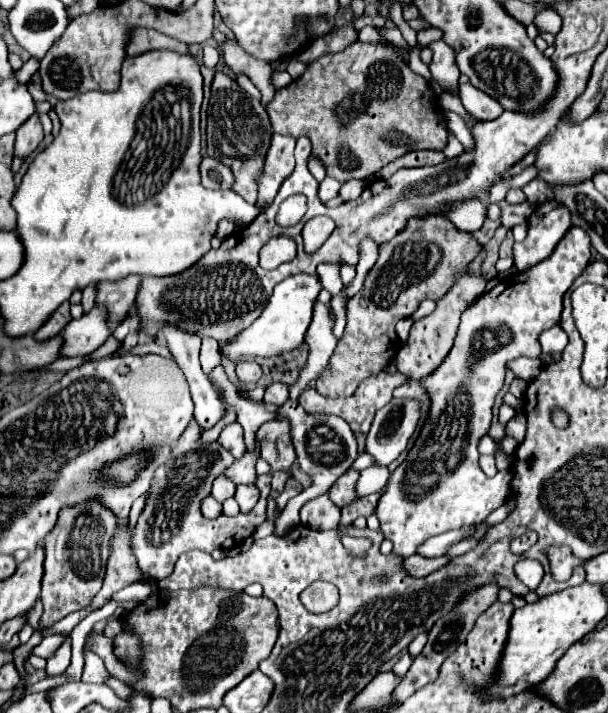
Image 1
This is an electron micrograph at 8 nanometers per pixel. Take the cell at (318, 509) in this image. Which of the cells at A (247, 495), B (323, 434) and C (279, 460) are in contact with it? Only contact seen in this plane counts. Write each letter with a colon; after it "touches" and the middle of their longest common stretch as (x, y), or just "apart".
A: apart
B: touches (308, 501)
C: apart

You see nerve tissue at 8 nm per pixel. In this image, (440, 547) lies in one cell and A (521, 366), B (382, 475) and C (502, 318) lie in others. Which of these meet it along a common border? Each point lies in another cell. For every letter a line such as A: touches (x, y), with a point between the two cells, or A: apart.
A: apart
B: apart
C: touches (443, 532)

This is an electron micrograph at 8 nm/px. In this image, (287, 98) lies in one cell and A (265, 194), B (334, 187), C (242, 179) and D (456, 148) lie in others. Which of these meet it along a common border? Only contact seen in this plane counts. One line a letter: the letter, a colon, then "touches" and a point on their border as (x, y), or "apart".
A: touches (285, 134)
B: touches (334, 178)
C: touches (269, 119)
D: touches (447, 142)

